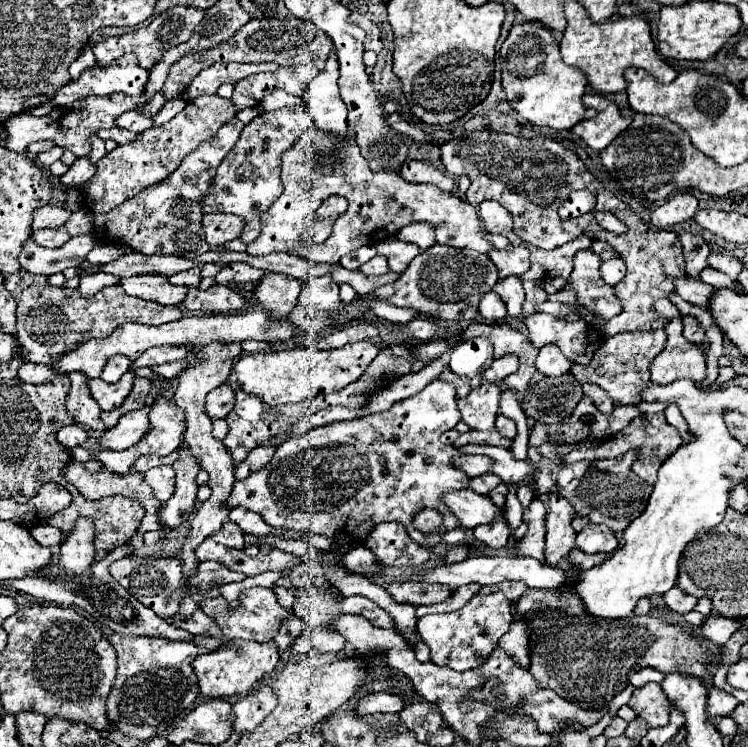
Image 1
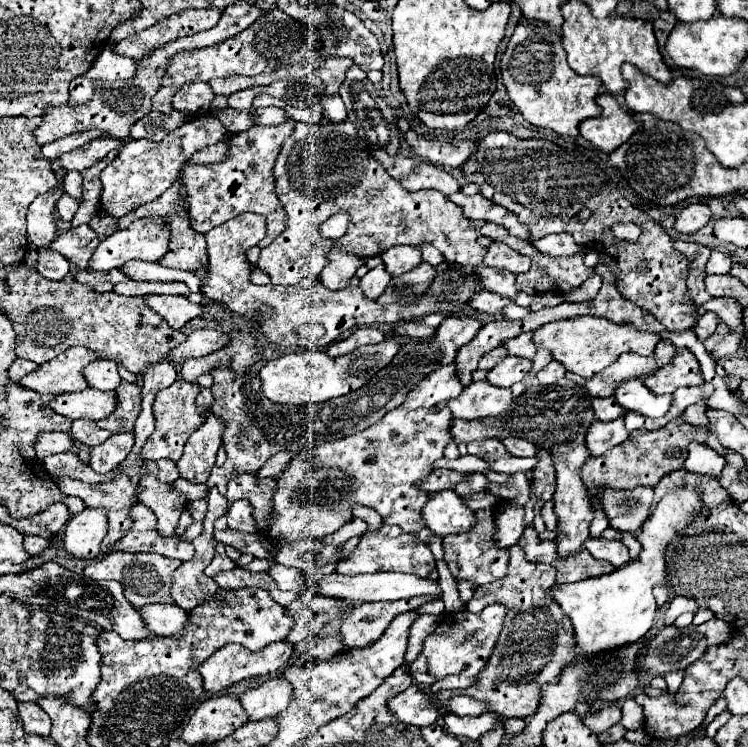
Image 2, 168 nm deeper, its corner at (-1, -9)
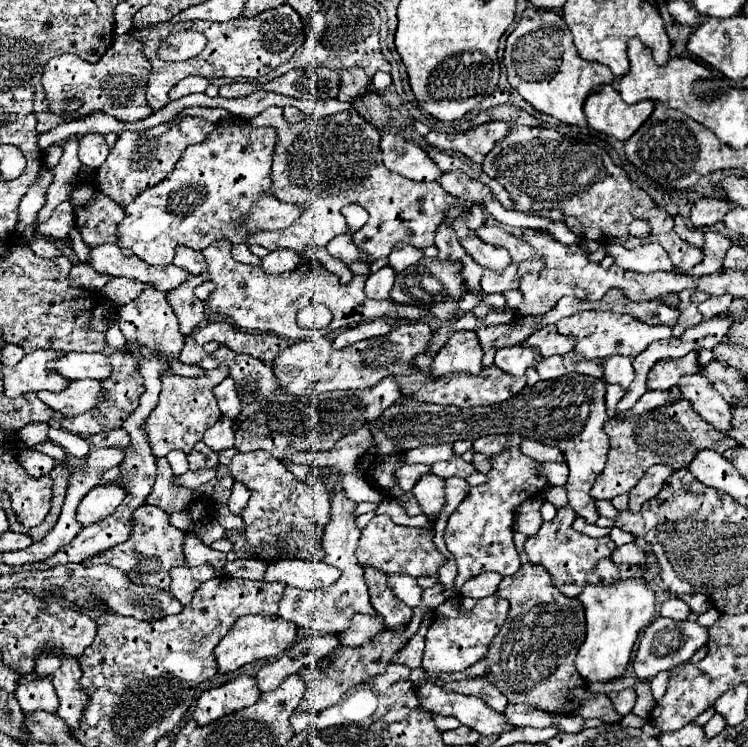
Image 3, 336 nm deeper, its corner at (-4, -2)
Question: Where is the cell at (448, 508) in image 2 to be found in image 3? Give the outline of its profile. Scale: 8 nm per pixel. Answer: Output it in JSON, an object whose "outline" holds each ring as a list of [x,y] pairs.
{"outline":[[[427,474],[419,478],[419,484],[411,490],[417,498],[425,516],[439,516],[445,504],[445,482],[435,474]]]}

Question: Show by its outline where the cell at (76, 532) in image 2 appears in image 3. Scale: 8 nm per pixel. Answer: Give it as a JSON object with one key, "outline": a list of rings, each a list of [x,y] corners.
{"outline":[[[107,482],[107,484],[95,486],[81,500],[79,510],[77,510],[77,520],[83,526],[89,526],[93,522],[99,522],[99,520],[107,518],[123,502],[123,496],[125,496],[125,492],[117,484]]]}

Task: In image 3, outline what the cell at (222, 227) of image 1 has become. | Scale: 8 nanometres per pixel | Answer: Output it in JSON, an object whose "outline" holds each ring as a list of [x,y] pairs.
{"outline":[[[229,240],[213,242],[205,250],[201,250],[201,254],[205,256],[209,264],[207,272],[211,276],[211,282],[215,282],[215,292],[211,294],[207,306],[217,314],[227,316],[233,322],[233,326],[239,326],[241,330],[271,332],[289,342],[295,342],[295,340],[301,340],[303,334],[307,334],[307,330],[295,324],[297,312],[311,302],[321,302],[331,308],[333,320],[327,326],[329,332],[351,328],[365,320],[381,318],[393,306],[393,302],[389,300],[375,302],[363,294],[363,274],[353,274],[351,282],[347,286],[341,286],[339,276],[329,272],[321,262],[315,262],[315,260],[307,260],[299,264],[295,270],[285,272],[285,274],[265,274],[261,266],[247,266],[247,264],[235,262],[231,258]]]}

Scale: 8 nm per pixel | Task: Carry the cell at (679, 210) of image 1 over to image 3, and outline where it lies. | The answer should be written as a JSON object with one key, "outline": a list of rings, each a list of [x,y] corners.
{"outline":[[[703,198],[691,210],[691,222],[695,228],[707,228],[723,220],[723,216],[731,210],[731,204],[721,198]]]}

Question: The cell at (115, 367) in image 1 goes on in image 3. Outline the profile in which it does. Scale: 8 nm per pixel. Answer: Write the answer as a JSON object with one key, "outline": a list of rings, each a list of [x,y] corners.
{"outline":[[[67,352],[63,358],[53,360],[47,364],[55,372],[63,374],[67,380],[79,380],[79,378],[95,378],[105,380],[111,376],[111,364],[109,358],[101,352]]]}

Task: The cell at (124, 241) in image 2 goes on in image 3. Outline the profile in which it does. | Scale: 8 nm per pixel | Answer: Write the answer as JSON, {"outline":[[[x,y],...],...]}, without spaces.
{"outline":[[[231,116],[215,124],[215,130],[211,132],[211,136],[207,136],[207,140],[189,146],[183,152],[175,170],[167,176],[167,180],[161,180],[155,188],[147,188],[145,192],[141,192],[141,196],[137,196],[131,204],[125,206],[125,218],[117,226],[119,228],[117,244],[121,248],[133,250],[135,256],[139,256],[151,266],[167,266],[173,262],[177,246],[203,250],[217,240],[231,240],[233,244],[237,244],[245,242],[243,236],[247,232],[281,230],[291,226],[299,218],[297,206],[267,196],[267,190],[271,186],[269,172],[271,172],[275,142],[277,142],[275,128],[255,128],[247,124],[247,120],[243,118]]]}

